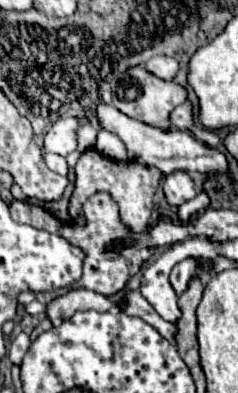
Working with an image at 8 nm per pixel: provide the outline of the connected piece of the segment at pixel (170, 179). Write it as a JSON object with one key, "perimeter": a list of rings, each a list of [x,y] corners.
{"perimeter":[[[172,172],[164,180],[164,194],[170,206],[182,206],[184,202],[196,198],[196,186],[188,172]]]}

